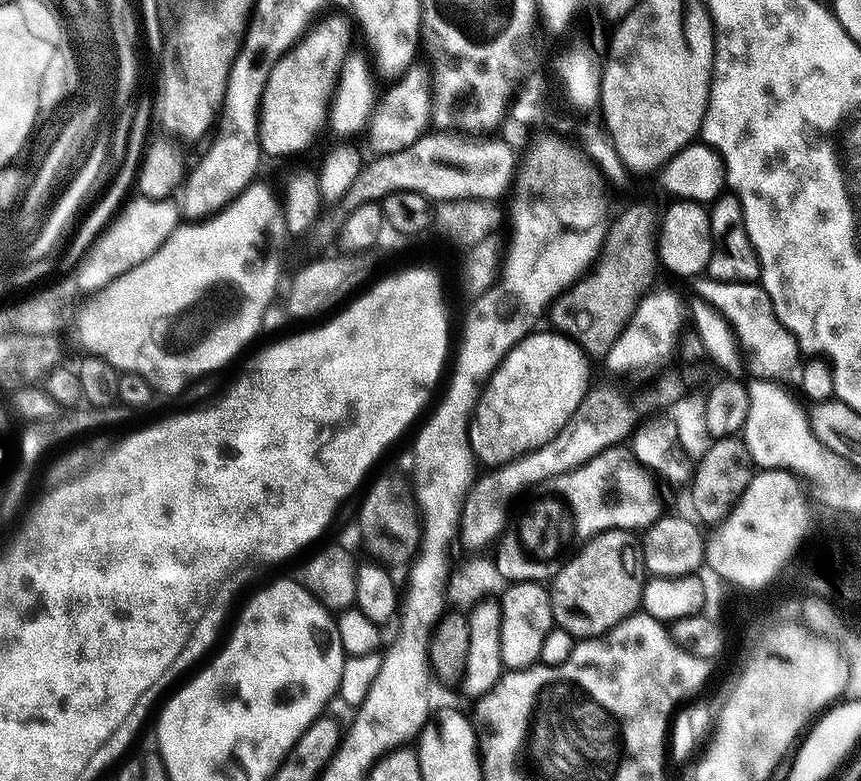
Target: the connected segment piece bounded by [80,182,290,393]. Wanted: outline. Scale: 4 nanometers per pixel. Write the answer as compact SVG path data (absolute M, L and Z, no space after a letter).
M253 182L239 196L234 197L222 211L215 212L199 222L181 223L179 228L168 235L166 242L162 242L162 246L158 246L158 250L154 250L154 254L146 258L146 262L134 266L134 270L126 270L126 274L116 278L110 286L89 297L90 302L80 316L81 342L88 347L89 353L108 359L121 373L142 374L142 378L150 381L157 393L180 392L191 380L196 380L199 376L208 376L211 372L226 367L259 334L260 327L264 324L264 315L267 314L268 307L271 306L272 299L280 288L280 275L284 272L284 247L290 241L284 214L281 197L279 195L276 197L266 185Z

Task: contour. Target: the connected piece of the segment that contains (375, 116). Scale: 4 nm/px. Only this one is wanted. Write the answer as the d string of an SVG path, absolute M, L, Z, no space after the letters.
M413 66L395 81L388 93L379 99L366 129L368 144L373 153L385 156L398 150L406 150L418 137L425 135L433 123L432 76L424 68Z

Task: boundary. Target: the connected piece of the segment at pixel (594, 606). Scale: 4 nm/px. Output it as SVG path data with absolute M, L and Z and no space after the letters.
M615 528L598 532L583 545L584 548L572 561L565 563L551 581L552 618L555 627L569 632L577 641L595 640L606 635L614 626L641 611L646 583L646 569L641 541L632 530Z

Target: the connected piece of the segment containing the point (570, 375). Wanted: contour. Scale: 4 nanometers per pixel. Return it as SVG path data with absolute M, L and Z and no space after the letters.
M555 330L540 331L533 331L532 335L526 336L522 342L513 346L510 354L506 354L506 358L489 376L488 383L484 385L476 402L474 419L468 423L468 441L481 465L499 466L510 463L550 442L570 421L590 391L590 357L567 336L561 336Z

